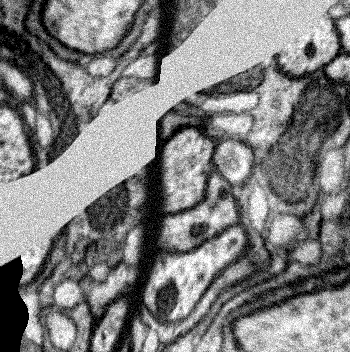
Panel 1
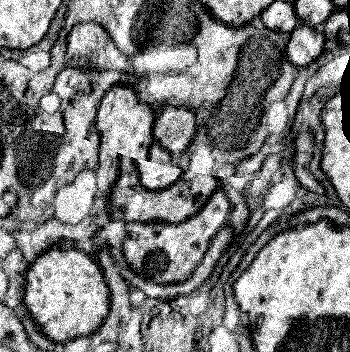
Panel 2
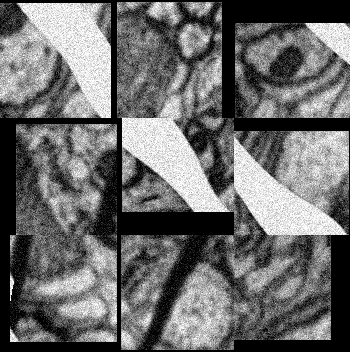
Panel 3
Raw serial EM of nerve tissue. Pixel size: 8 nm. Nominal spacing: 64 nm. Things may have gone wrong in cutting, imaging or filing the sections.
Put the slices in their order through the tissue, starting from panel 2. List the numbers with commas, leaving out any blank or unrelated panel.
2, 1, 3

